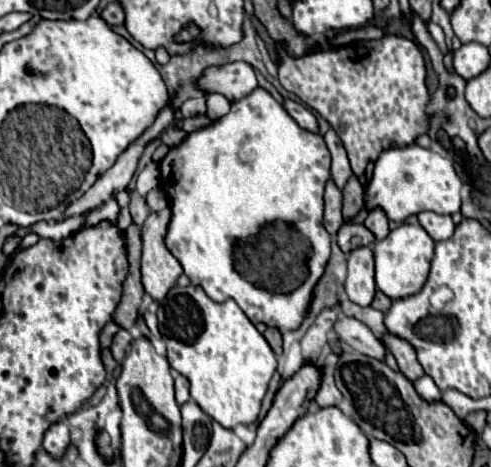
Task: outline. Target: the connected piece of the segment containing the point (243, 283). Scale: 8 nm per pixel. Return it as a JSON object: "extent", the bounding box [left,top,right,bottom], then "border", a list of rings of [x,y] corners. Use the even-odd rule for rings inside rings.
{"extent":[160,88,330,330],"border":[[[256,88],[250,96],[232,102],[232,110],[226,116],[188,134],[186,140],[172,148],[160,162],[160,186],[172,202],[166,246],[182,264],[190,282],[194,286],[202,286],[214,302],[232,298],[252,324],[264,322],[278,330],[294,330],[300,326],[312,300],[312,288],[330,258],[330,236],[322,226],[324,184],[328,180],[330,154],[324,146],[324,138],[300,128],[268,90]],[[268,222],[274,222],[274,228],[284,228],[286,238],[280,236],[280,240],[274,240],[266,258],[256,258],[254,266],[246,264],[246,268],[236,268],[232,254],[234,244],[250,242]]]}

